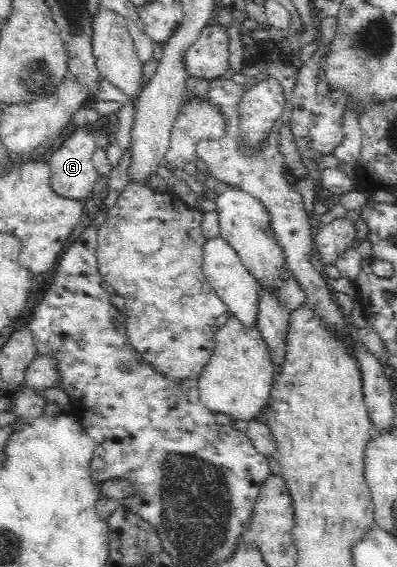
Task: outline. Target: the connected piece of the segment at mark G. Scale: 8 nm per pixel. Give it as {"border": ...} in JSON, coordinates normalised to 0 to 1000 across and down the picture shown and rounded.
{"border":[[[232,224],[194,226],[174,245],[128,273],[121,287],[128,298],[126,326],[134,337],[174,351],[219,353],[249,316],[234,289],[234,273],[244,266],[242,245],[244,236]]]}

